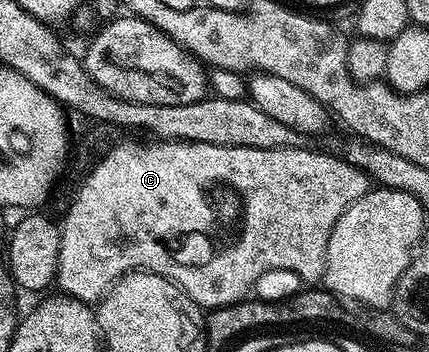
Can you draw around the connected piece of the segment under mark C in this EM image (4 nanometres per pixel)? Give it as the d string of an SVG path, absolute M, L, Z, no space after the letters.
M165 139L162 141L147 141L151 143L127 143L120 142L119 146L113 148L104 159L99 160L94 167L86 172L87 175L83 179L83 184L75 191L75 200L67 207L67 216L61 219L59 232L61 233L61 253L57 257L57 273L55 274L55 283L58 290L65 295L71 295L77 301L88 305L98 304L99 300L110 291L111 286L118 279L128 275L130 271L151 271L155 275L160 275L175 283L180 289L194 301L198 303L200 308L214 309L216 307L224 307L230 303L238 303L240 299L248 294L247 291L262 275L267 275L270 271L292 271L299 279L304 279L304 284L315 285L323 278L323 270L325 269L325 249L329 245L329 233L333 233L333 225L337 225L337 221L341 217L341 213L345 213L345 209L349 209L349 205L353 205L353 201L357 201L369 189L369 177L360 167L349 165L343 159L334 153L328 153L326 150L310 151L307 145L302 147L286 147L285 149L245 149L244 147L226 147L225 145L205 145L204 143L190 143L184 139Z

